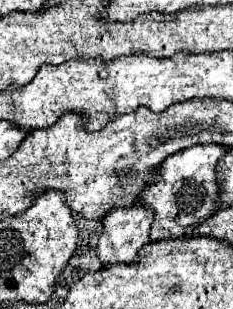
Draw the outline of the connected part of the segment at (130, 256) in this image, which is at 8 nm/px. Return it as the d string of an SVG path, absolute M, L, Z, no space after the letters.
M140 205L130 209L112 209L102 221L104 233L96 247L98 259L106 267L116 263L136 263L140 259L140 249L150 243L148 237L152 221L154 213Z

